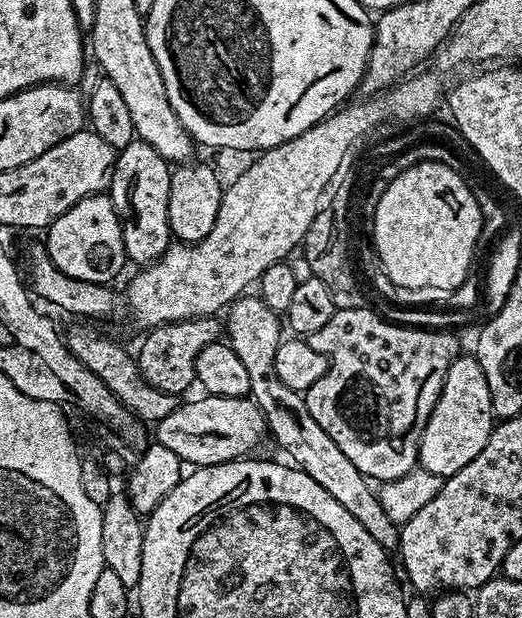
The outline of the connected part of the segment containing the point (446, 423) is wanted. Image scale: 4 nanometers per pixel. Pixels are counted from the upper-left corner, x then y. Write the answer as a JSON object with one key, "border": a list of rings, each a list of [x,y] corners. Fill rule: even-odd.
{"border":[[[459,355],[452,367],[448,367],[440,399],[436,399],[436,407],[418,441],[418,465],[443,479],[456,475],[460,467],[468,467],[484,451],[495,424],[488,379],[484,379],[477,356]]]}

